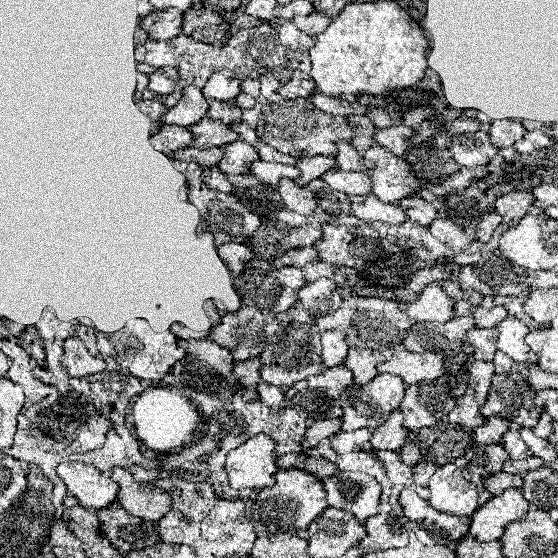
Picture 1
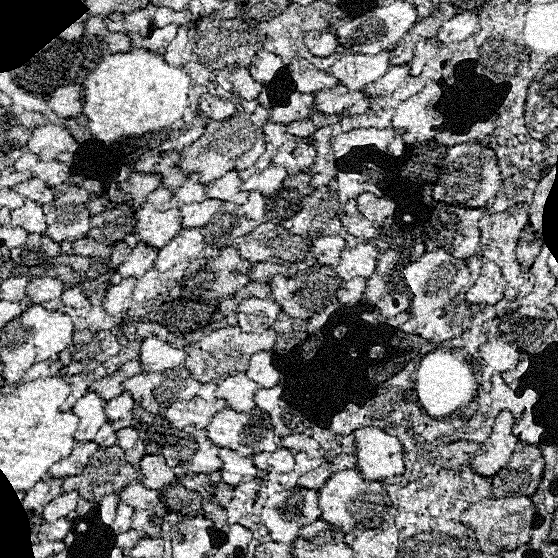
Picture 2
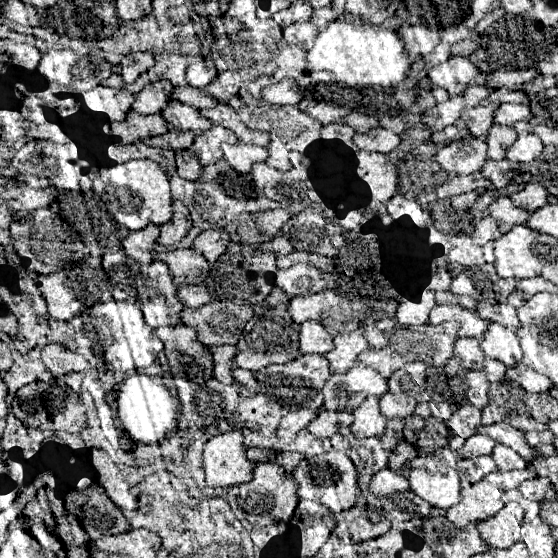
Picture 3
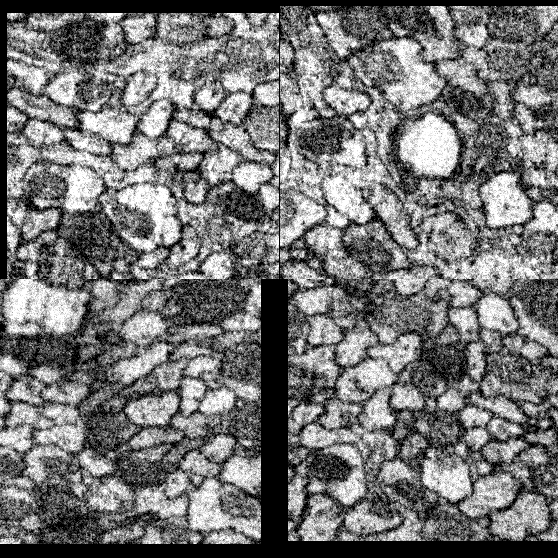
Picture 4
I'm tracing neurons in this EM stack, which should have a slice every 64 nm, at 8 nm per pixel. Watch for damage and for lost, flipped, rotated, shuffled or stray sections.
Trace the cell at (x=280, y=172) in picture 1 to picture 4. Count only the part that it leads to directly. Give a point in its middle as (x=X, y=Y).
(x=248, y=176)

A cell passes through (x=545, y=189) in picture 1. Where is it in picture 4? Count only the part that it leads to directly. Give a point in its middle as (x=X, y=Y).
(x=218, y=447)

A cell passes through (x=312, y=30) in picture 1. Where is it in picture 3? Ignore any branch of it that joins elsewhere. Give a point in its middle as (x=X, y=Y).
(x=303, y=32)

